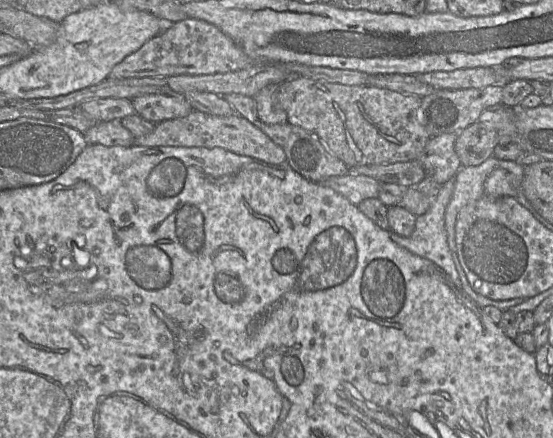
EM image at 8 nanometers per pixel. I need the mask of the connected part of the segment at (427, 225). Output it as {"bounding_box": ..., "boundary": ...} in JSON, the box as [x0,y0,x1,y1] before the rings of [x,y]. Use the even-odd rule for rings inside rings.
{"bounding_box":[390,178,462,289],"boundary":[[[454,178],[440,188],[438,196],[432,200],[429,210],[416,217],[415,229],[409,237],[390,232],[391,240],[411,253],[428,259],[438,265],[451,278],[458,289],[462,282],[455,268],[447,243],[445,212],[453,194]]]}

